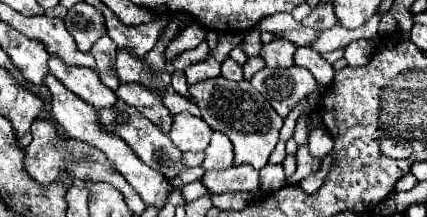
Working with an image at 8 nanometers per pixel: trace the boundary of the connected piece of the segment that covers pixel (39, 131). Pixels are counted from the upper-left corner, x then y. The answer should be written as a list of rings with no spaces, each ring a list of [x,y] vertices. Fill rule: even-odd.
[[[37,119],[31,125],[31,135],[33,135],[33,141],[25,149],[25,161],[23,163],[25,163],[25,171],[29,173],[29,177],[35,179],[41,187],[49,187],[59,177],[59,173],[65,167],[65,163],[79,161],[79,157],[87,157],[87,159],[91,159],[95,163],[111,166],[105,155],[101,155],[97,149],[91,149],[89,145],[85,145],[81,141],[75,141],[75,139],[63,139],[57,133],[55,125],[51,121],[47,121],[47,119]]]

